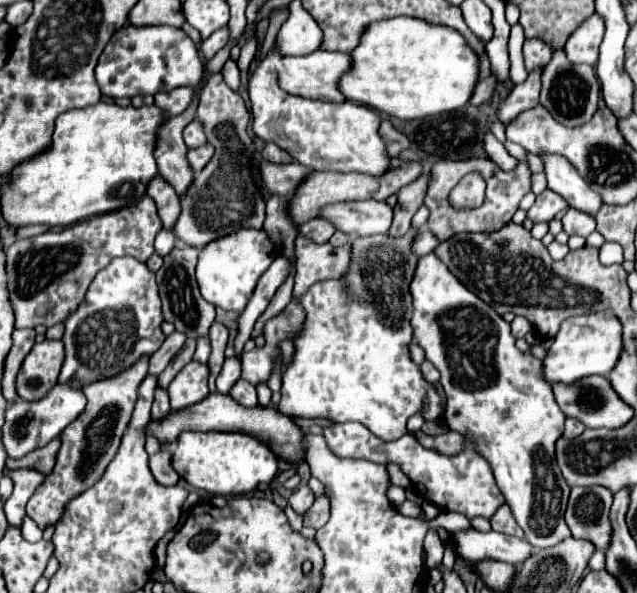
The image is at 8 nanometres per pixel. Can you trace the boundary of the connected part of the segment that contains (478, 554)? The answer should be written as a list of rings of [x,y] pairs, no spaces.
[[[475,528],[457,530],[451,534],[457,556],[467,562],[483,562],[483,560],[499,560],[509,564],[523,564],[531,556],[531,544],[527,540],[507,536],[495,530],[479,532]]]

